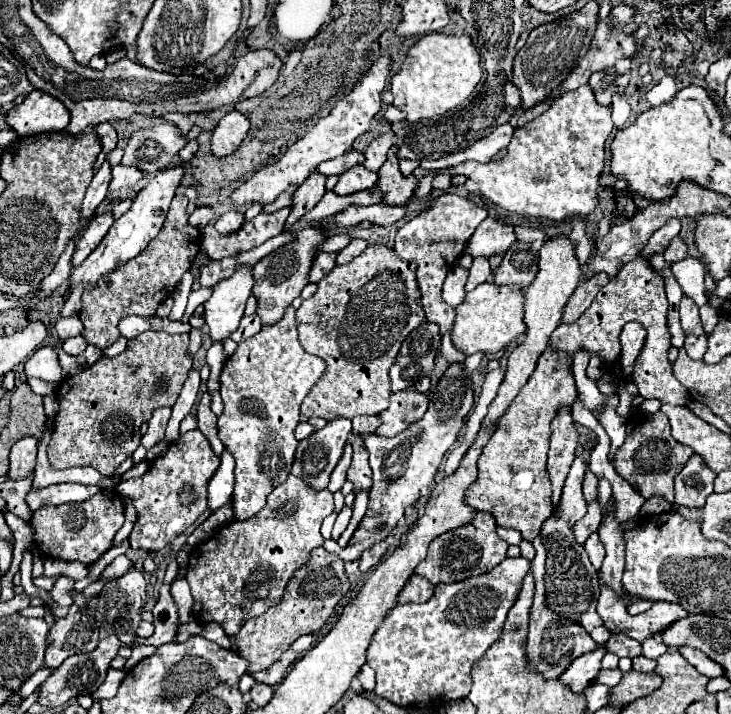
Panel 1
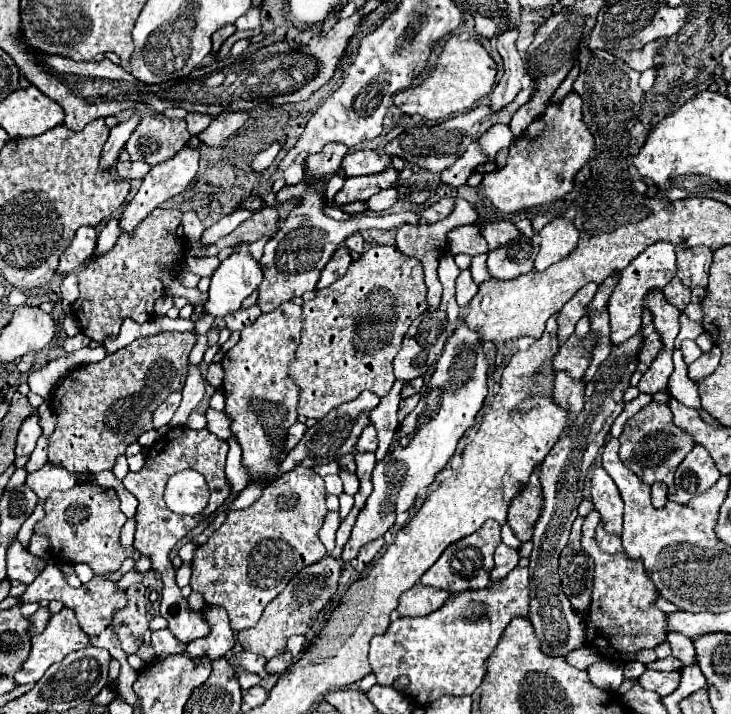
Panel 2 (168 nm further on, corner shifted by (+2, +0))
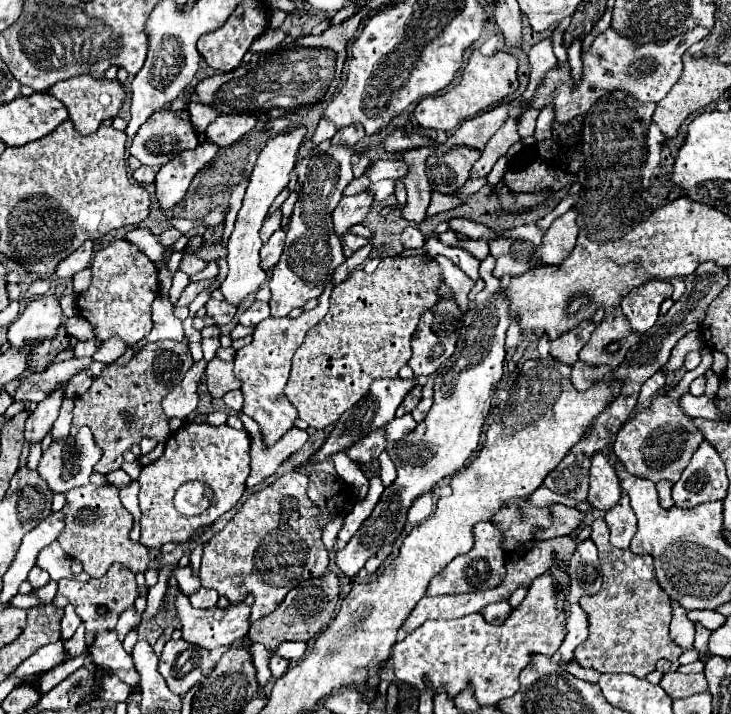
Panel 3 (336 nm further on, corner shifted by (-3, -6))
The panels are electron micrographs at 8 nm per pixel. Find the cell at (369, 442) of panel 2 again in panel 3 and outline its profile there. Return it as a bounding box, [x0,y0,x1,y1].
[385,413,417,443]

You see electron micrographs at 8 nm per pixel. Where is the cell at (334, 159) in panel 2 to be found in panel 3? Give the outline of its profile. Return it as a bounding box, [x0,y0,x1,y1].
[333,125,365,147]

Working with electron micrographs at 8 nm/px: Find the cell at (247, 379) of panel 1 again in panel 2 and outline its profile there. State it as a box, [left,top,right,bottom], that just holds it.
[222,301,302,481]

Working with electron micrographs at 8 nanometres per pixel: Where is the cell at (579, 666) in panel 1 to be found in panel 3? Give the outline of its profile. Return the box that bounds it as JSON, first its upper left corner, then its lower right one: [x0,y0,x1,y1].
[561,605,587,663]

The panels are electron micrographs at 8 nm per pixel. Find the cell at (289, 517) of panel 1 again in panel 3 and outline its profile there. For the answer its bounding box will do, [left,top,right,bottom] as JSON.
[201,473,329,623]

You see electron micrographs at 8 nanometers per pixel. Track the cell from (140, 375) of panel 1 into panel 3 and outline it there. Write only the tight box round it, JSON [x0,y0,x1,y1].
[69,341,193,475]

